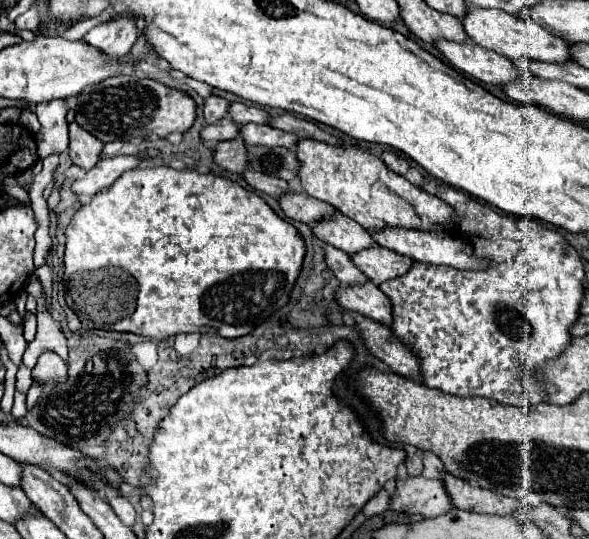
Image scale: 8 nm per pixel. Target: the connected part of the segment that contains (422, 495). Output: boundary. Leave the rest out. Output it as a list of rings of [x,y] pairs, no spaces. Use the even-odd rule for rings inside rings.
[[[417,475],[397,483],[397,489],[393,493],[393,509],[401,513],[435,517],[451,511],[453,505],[445,493],[443,481]]]

